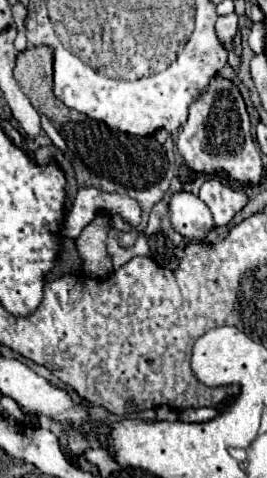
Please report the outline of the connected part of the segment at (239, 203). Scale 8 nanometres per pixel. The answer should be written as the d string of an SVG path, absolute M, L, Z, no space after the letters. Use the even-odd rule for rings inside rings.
M207 180L203 186L203 202L213 214L215 226L225 226L247 202L239 188L231 188L227 180Z

